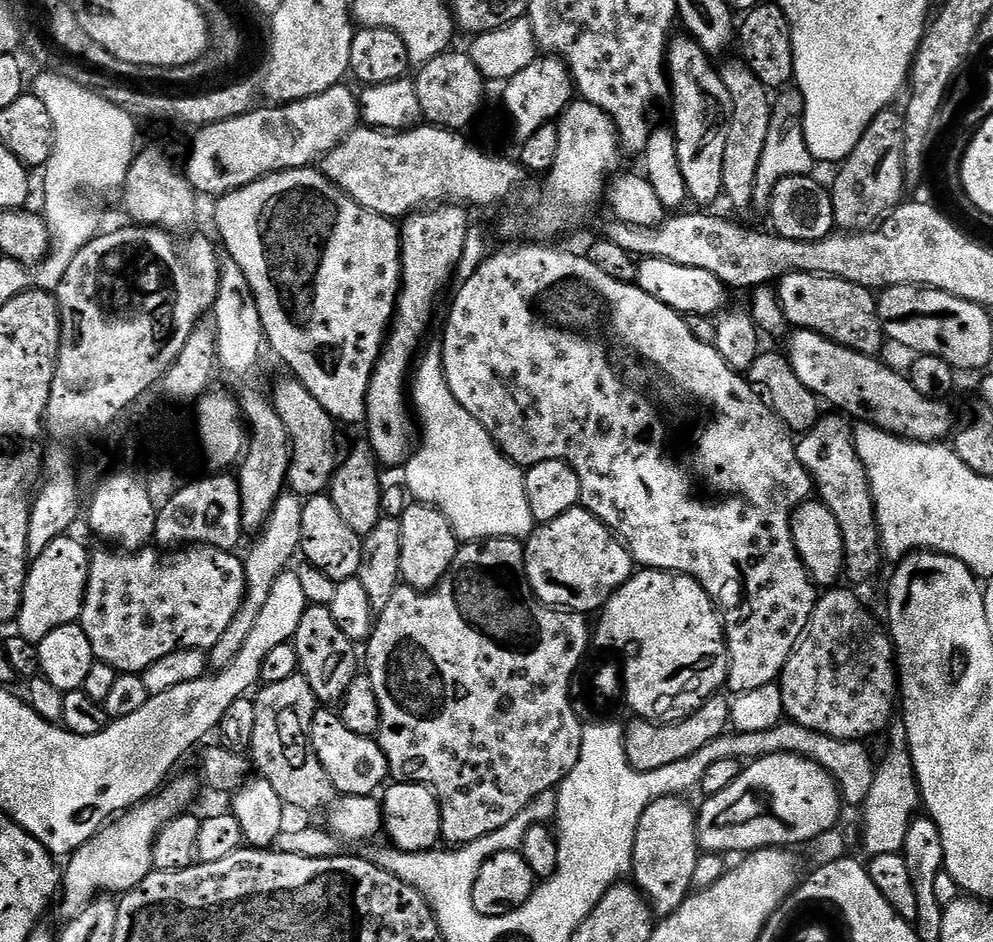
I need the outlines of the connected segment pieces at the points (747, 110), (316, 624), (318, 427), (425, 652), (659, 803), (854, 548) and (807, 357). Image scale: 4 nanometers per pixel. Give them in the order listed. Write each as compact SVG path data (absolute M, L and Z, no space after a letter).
M736 60L720 68L722 82L726 82L726 90L730 90L732 95L730 135L726 138L726 154L722 162L723 195L726 200L728 196L734 207L751 209L752 191L758 174L758 158L762 158L762 146L766 146L766 133L770 130L772 100L769 89L748 69L747 64Z
M314 604L309 606L306 614L302 614L302 622L296 631L294 641L298 662L298 672L310 682L310 690L316 695L317 701L324 706L336 706L344 699L346 690L350 690L350 682L358 674L356 668L357 645L342 630L338 630L338 622L334 622L331 607Z
M295 378L280 380L273 386L271 402L274 410L282 418L288 431L288 438L292 442L292 457L288 467L287 487L301 498L319 496L327 493L332 486L332 479L337 466L342 459L340 444L336 441L337 421L324 409L322 402L302 386L302 382Z
M507 538L468 542L457 547L452 568L436 583L435 588L419 592L416 588L401 586L397 588L394 598L390 598L386 610L379 612L372 634L366 641L366 675L370 682L374 682L374 694L378 694L380 707L378 743L388 759L388 770L393 781L427 784L436 793L440 800L440 834L445 845L466 845L501 829L544 791L559 786L570 770L574 770L582 754L585 730L585 725L574 714L574 677L581 671L583 664L580 663L588 652L588 640L590 644L588 620L585 613L549 608L533 596L528 575L524 572L524 544Z
M683 795L660 796L657 800L652 800L650 806L642 810L642 818L634 834L634 854L630 876L645 900L648 901L648 907L660 918L674 914L678 906L682 906L682 902L688 899L693 891L694 866L698 866L698 858L702 854L700 840L696 836L698 812L695 807L691 808L684 800L687 799Z
M821 415L818 423L795 441L796 453L798 462L802 462L812 476L819 499L832 511L834 518L838 518L838 530L842 530L844 543L845 573L856 580L868 580L882 565L880 527L876 525L870 482L852 441L853 425L843 415L832 415L836 416Z
M796 328L793 333L786 349L788 365L794 370L794 374L798 374L798 382L802 382L802 386L806 386L806 390L813 392L825 405L833 404L836 407L833 409L839 410L845 417L857 416L857 421L873 424L874 427L894 436L902 436L905 440L935 444L947 441L953 435L952 412L947 408L947 403L918 394L907 375L899 376L894 369L879 364L876 356L850 350L838 342L827 340L822 334L811 332L808 328Z

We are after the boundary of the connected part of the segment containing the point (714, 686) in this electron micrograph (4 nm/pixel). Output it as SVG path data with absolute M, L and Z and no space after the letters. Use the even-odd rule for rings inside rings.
M640 570L637 571L635 574L629 578L628 581L626 581L625 584L623 584L620 589L615 592L610 599L608 599L608 603L604 605L602 611L599 613L598 619L600 621L595 621L594 624L594 640L596 643L596 640L598 643L601 644L604 648L613 648L616 652L621 652L622 655L624 655L624 668L622 667L622 679L624 681L624 694L626 697L626 704L627 707L632 707L637 717L641 720L653 720L656 724L673 724L674 722L678 722L682 718L686 718L690 714L694 714L694 710L698 710L702 706L702 702L706 702L711 696L717 695L727 685L728 682L728 639L724 637L724 621L716 607L715 604L713 604L712 600L708 596L708 592L706 589L704 589L703 586L698 583L697 580L695 580L692 576L684 576L680 572L661 572L659 570Z

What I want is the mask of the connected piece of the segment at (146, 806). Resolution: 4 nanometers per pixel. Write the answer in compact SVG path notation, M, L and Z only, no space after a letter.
M173 775L159 792L105 824L96 835L67 857L62 872L62 899L59 901L64 918L82 914L82 910L86 910L86 906L90 906L101 894L123 894L134 890L134 886L138 886L154 871L154 842L166 822L189 811L188 803L196 796L197 777L193 776Z

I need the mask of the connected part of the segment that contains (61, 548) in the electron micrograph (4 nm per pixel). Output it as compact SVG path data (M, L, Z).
M69 534L54 538L54 542L50 542L50 546L46 546L46 550L42 550L42 554L35 556L28 565L28 577L22 594L22 606L16 615L14 628L19 636L26 638L34 645L40 644L42 638L46 638L46 634L50 634L50 630L58 630L58 626L77 623L82 614L92 558L90 548L87 548L82 541L75 540L74 537L75 535Z

